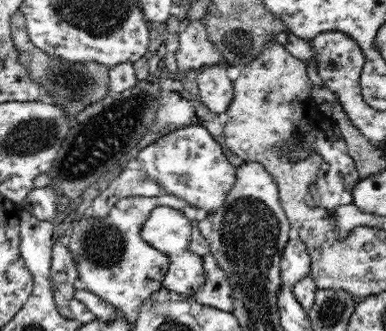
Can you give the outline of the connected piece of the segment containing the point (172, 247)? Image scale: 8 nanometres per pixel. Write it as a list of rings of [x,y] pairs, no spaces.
[[[159,206],[153,209],[142,227],[142,239],[149,246],[169,256],[169,271],[165,273],[163,288],[175,291],[183,297],[195,298],[195,291],[205,284],[206,276],[203,269],[203,258],[190,251],[192,224],[185,213],[167,206]]]

